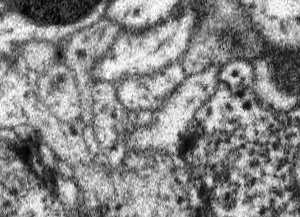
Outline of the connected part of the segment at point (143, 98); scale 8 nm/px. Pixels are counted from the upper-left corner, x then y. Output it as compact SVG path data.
M179 61L167 63L160 71L126 77L116 84L117 98L130 111L140 114L154 112L164 98L186 79Z

